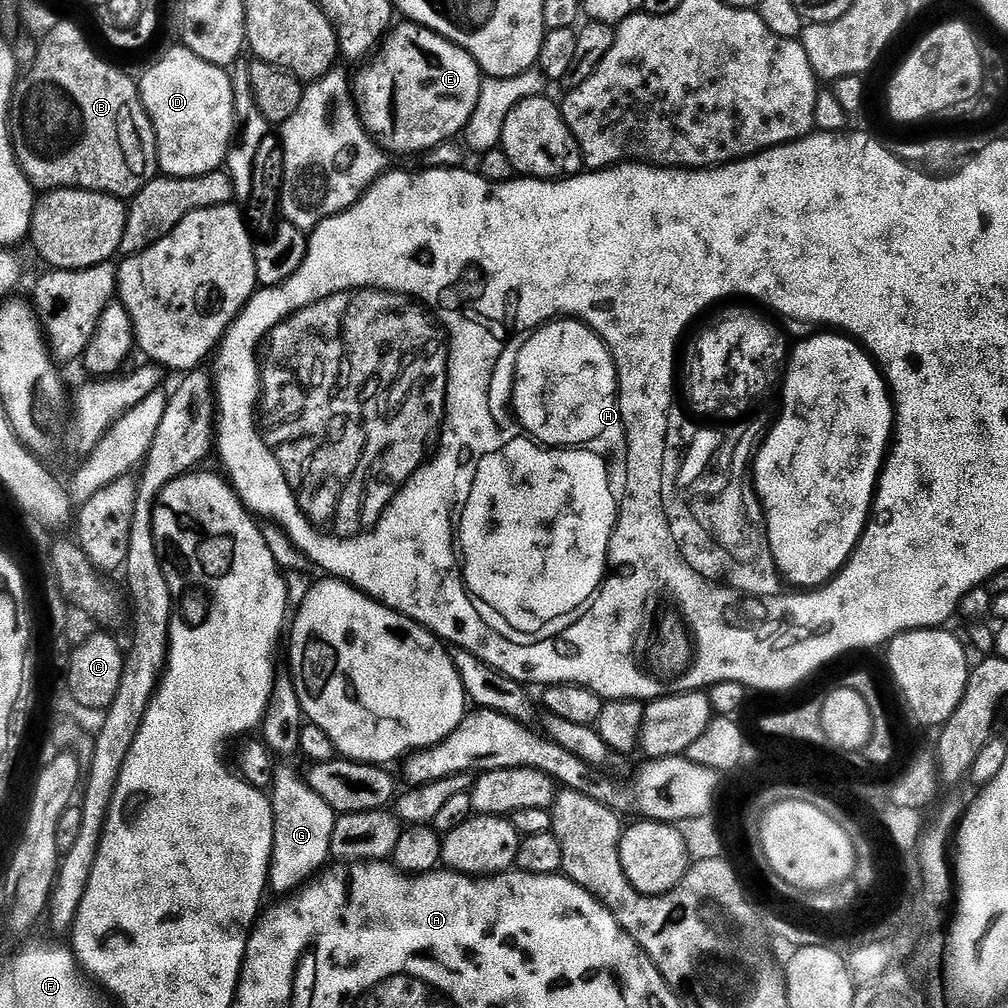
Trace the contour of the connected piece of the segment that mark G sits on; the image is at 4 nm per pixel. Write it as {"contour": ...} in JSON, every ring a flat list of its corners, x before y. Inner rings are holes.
{"contour":[[289,675,277,677,275,690,262,725,263,743,280,759,276,765,275,780,272,783,270,799,275,818,274,846,269,868,269,887,288,896,299,891,306,883,317,877,331,859,331,840,338,814,308,785,305,777,298,774,290,762,300,753,301,730,304,715,296,684]]}

